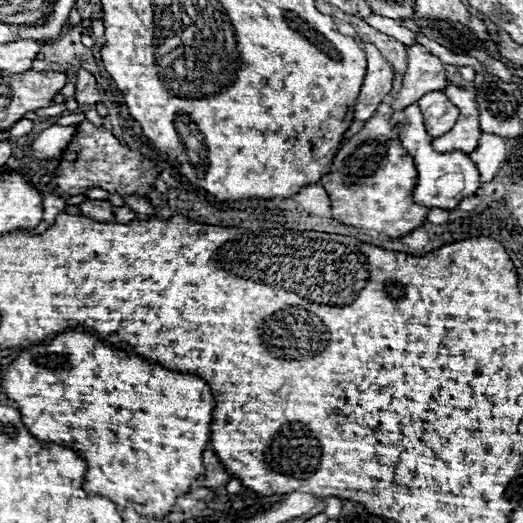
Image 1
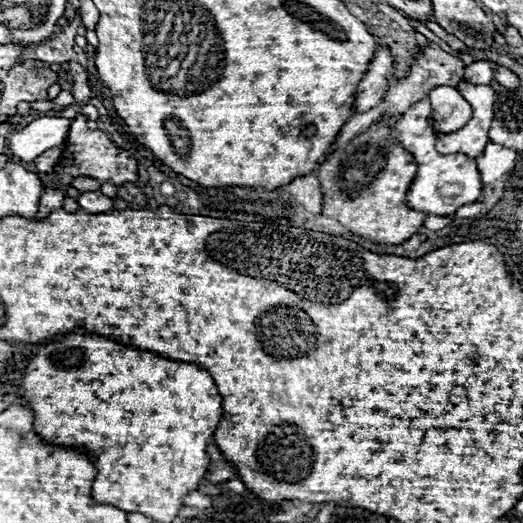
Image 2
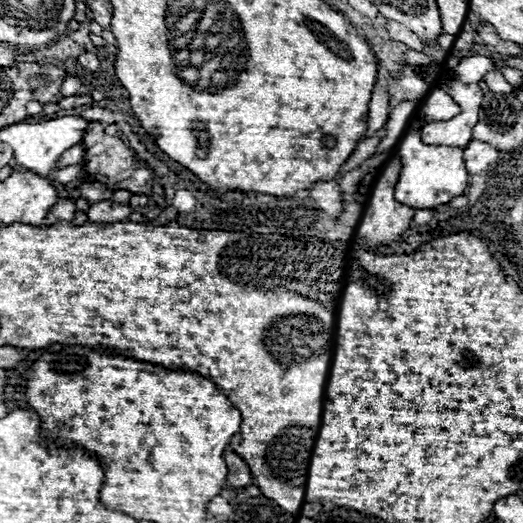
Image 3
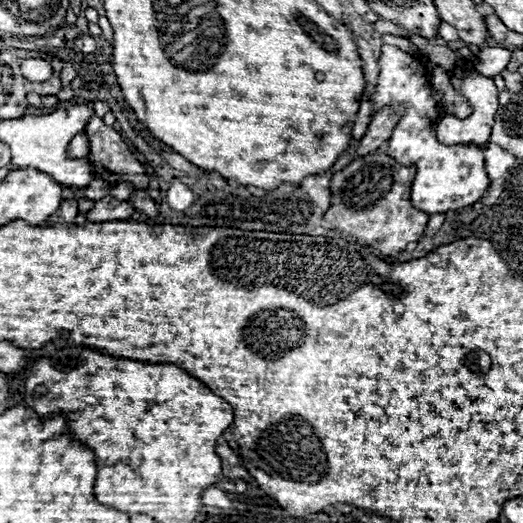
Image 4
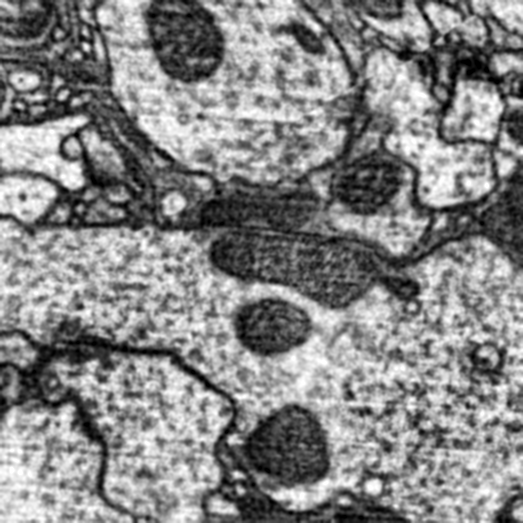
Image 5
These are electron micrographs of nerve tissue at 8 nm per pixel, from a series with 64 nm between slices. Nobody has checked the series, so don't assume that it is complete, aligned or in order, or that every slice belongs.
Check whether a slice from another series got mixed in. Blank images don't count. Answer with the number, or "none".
none

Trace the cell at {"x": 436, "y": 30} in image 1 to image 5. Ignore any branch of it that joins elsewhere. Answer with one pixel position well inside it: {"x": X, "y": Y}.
{"x": 445, "y": 20}

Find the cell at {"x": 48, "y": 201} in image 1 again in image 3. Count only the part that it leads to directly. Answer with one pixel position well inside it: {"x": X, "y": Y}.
{"x": 64, "y": 210}

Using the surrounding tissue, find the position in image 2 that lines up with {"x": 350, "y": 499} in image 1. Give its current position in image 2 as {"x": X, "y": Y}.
{"x": 341, "y": 503}

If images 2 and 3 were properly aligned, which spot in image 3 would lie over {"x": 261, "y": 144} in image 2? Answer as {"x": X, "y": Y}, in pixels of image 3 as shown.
{"x": 283, "y": 154}

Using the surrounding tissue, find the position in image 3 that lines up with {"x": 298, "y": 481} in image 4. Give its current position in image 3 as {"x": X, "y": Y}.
{"x": 297, "y": 484}

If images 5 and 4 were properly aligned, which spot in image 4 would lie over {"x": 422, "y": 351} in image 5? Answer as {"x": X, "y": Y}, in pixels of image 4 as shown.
{"x": 413, "y": 353}

